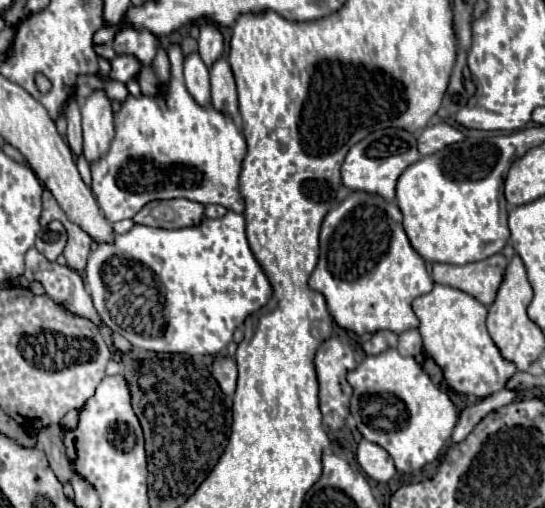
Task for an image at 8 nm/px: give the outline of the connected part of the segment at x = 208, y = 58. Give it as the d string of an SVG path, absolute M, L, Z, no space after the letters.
M204 23L200 25L200 37L198 37L198 53L202 61L210 67L224 51L224 37L216 23Z

